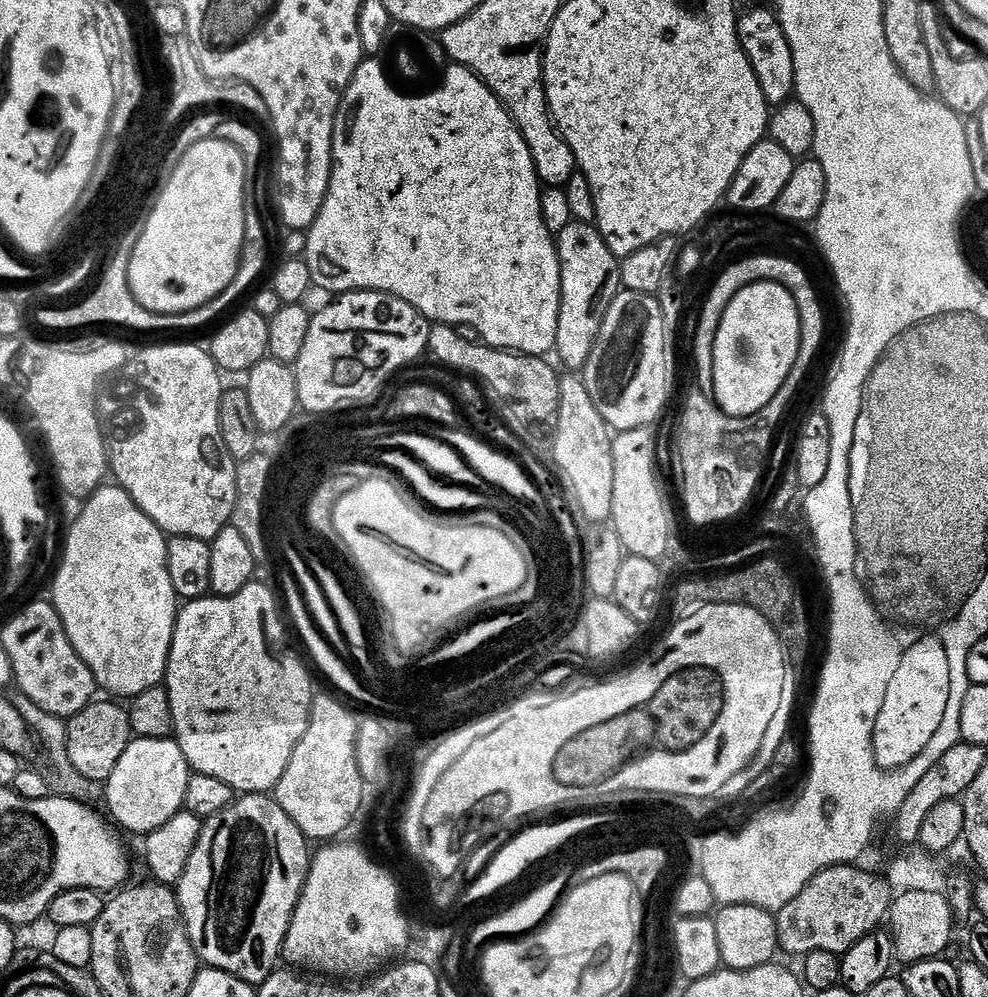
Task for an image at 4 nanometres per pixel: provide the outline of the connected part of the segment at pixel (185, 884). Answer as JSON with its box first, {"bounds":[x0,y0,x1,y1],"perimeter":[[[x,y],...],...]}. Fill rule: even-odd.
{"bounds":[174,794,308,974],"perimeter":[[[262,794],[262,810],[256,810],[256,818],[248,810],[232,822],[234,805],[207,817],[201,823],[194,854],[190,854],[190,862],[186,862],[186,870],[182,870],[182,878],[174,886],[180,910],[186,914],[188,936],[201,961],[226,974],[230,970],[240,974],[236,968],[277,971],[288,933],[280,934],[280,912],[290,914],[290,910],[296,909],[308,875],[308,868],[302,868],[296,878],[286,874],[286,838],[276,840],[276,832],[268,832],[276,830],[274,822],[280,822],[274,820],[274,812],[270,812],[268,820],[266,804],[272,799],[271,795]],[[272,864],[278,864],[278,882],[272,882]]]}

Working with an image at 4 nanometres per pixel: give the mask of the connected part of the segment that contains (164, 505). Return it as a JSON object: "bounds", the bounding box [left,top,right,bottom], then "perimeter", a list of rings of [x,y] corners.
{"bounds":[110,342,238,542],"perimeter":[[[160,342],[155,346],[144,346],[137,356],[135,353],[131,363],[136,368],[136,372],[132,372],[132,376],[136,376],[136,380],[140,380],[140,412],[144,412],[144,432],[140,432],[140,436],[136,436],[136,440],[128,440],[128,444],[120,444],[120,448],[116,448],[116,465],[110,469],[111,475],[116,476],[115,483],[132,495],[133,502],[159,526],[161,532],[169,537],[185,536],[190,539],[211,542],[220,531],[229,527],[238,494],[236,485],[238,464],[224,449],[222,430],[218,426],[218,406],[222,402],[222,394],[226,387],[225,381],[220,381],[222,370],[214,362],[211,351],[207,347],[199,348],[196,342]]]}

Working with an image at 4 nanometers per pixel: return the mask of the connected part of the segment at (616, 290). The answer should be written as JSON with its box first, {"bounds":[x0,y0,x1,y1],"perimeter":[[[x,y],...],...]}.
{"bounds":[554,222,622,370],"perimeter":[[[574,222],[558,233],[555,241],[560,254],[560,309],[554,356],[568,370],[582,370],[591,356],[607,311],[622,291],[621,261],[606,246],[600,229],[591,224]]]}

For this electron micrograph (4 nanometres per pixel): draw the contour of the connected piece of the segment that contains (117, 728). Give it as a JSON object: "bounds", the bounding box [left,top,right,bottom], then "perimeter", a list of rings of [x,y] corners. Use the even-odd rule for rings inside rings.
{"bounds":[67,698,134,782],"perimeter":[[[100,698],[87,704],[67,721],[71,771],[75,774],[77,772],[84,780],[107,782],[110,774],[114,774],[114,766],[118,766],[118,758],[126,754],[126,746],[130,746],[134,739],[127,707],[123,703],[108,700]]]}

